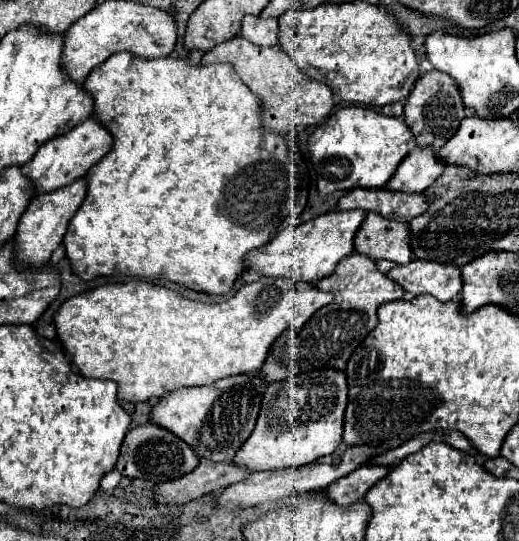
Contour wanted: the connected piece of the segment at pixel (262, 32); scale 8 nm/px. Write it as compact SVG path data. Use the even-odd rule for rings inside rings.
M246 16L242 20L242 36L246 36L246 40L258 46L276 46L278 44L278 20Z

